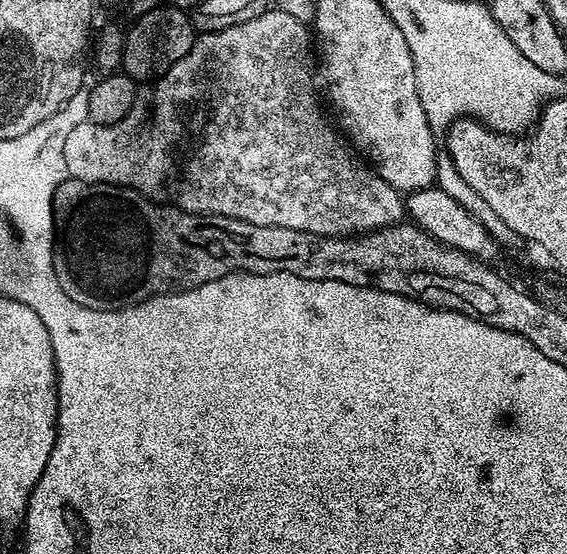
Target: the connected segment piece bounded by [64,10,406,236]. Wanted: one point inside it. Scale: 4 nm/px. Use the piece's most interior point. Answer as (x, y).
(234, 129)

